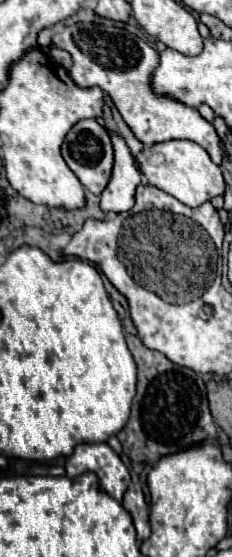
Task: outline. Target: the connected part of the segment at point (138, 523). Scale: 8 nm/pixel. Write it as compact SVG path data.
M128 489L124 493L124 501L122 501L122 507L130 513L132 517L132 523L136 527L136 539L138 541L144 541L148 539L150 535L150 527L148 527L148 505L144 501L144 495L142 491L138 489Z

